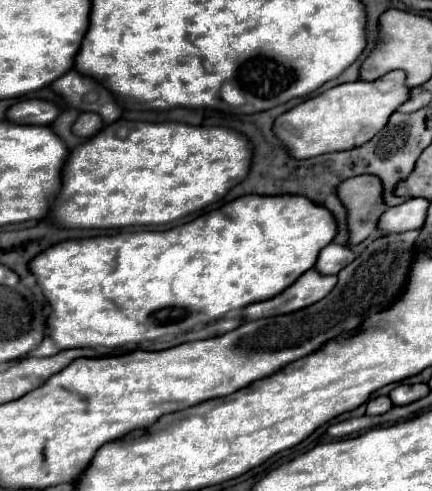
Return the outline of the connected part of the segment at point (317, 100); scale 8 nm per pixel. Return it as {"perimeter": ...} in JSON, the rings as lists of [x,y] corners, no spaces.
{"perimeter":[[[394,70],[384,74],[382,78],[374,82],[348,82],[334,86],[298,106],[292,110],[280,114],[274,120],[274,134],[282,140],[286,150],[292,158],[304,160],[314,158],[326,152],[340,152],[350,150],[356,146],[366,144],[376,132],[380,132],[390,114],[408,100],[408,88],[404,84],[406,74],[402,70]]]}

